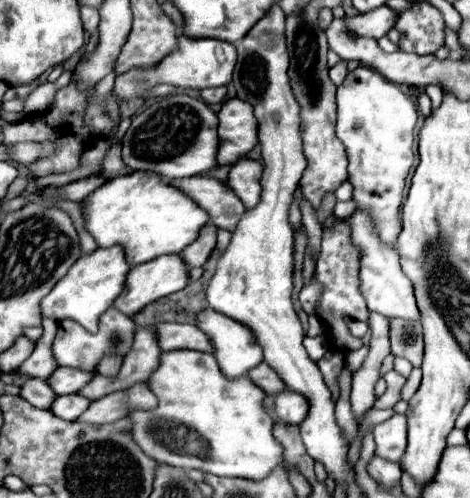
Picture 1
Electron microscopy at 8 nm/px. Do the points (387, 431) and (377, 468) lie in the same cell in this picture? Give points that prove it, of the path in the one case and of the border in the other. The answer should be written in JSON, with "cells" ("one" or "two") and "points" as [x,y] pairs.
{"cells":"two","points":[[376,453],[378,456],[381,456],[382,458],[391,460],[392,462],[400,463]]}

